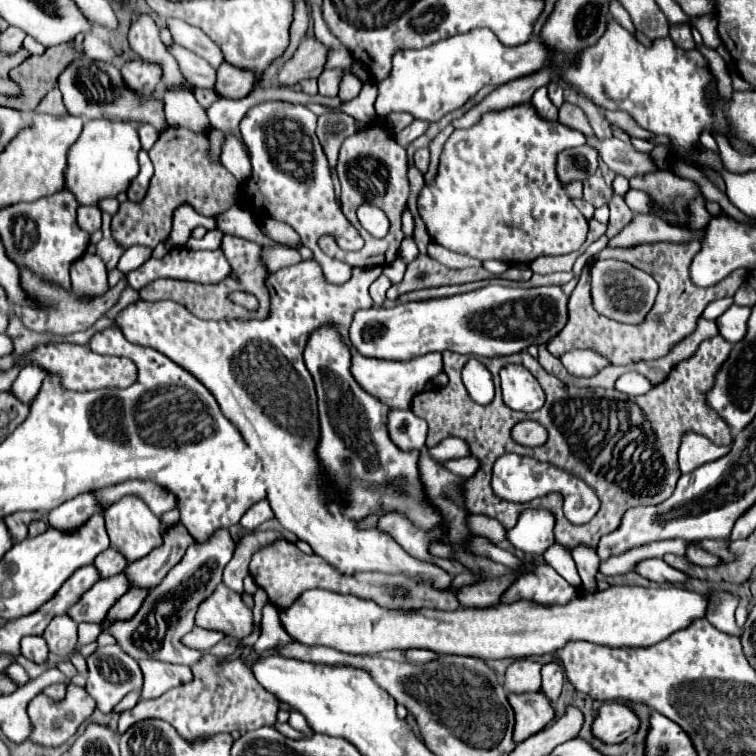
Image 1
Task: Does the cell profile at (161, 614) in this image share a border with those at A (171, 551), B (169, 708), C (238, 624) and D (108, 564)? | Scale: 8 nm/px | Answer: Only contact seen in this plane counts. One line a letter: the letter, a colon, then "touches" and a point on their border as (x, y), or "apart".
A: touches (171, 567)
B: touches (199, 661)
C: touches (205, 600)
D: apart

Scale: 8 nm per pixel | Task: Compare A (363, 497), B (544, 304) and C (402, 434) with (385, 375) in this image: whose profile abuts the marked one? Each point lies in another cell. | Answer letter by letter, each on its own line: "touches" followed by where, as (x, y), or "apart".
A: touches (362, 388)
B: touches (394, 360)
C: touches (400, 410)

